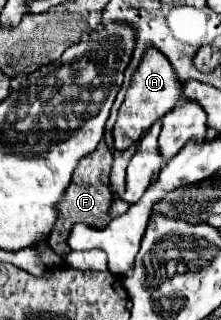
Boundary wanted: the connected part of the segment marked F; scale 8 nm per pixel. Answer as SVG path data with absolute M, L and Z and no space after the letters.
M102 141L90 155L84 155L80 161L78 161L78 167L74 171L74 177L72 177L72 183L68 185L68 189L62 193L62 199L56 203L56 225L50 233L50 247L60 255L64 257L68 253L68 245L66 245L66 239L68 239L68 233L72 229L74 223L84 223L84 225L90 225L90 227L104 227L110 223L110 217L108 217L108 207L112 203L112 197L108 193L108 189L104 189L104 181L108 181L108 173L110 173L110 165L112 165L112 151L106 147L106 143Z

